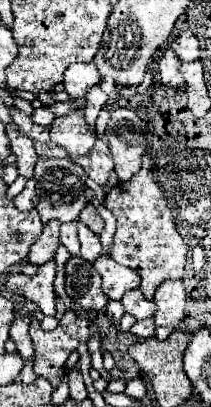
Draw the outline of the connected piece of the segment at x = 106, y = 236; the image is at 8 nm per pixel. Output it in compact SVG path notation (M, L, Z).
M100 203L96 205L96 209L98 209L98 213L102 215L102 219L104 219L104 229L102 229L102 233L98 235L100 237L100 243L102 243L102 253L104 255L110 255L110 245L112 245L112 237L114 237L114 231L116 231L116 221L114 221L114 215L106 209L106 207L102 207Z

